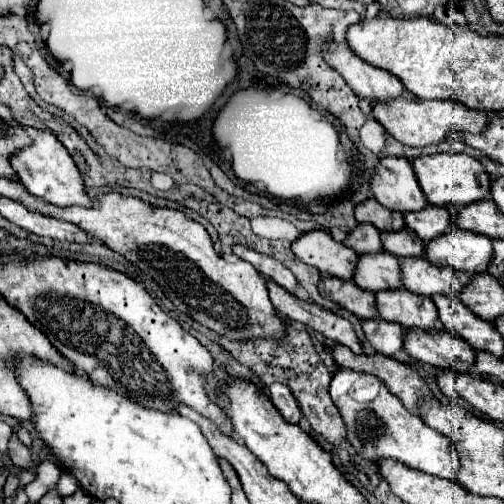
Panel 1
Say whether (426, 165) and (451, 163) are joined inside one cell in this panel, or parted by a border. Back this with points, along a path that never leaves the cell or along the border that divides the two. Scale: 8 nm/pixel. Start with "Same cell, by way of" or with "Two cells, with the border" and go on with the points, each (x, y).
Same cell, by way of (435, 162)

